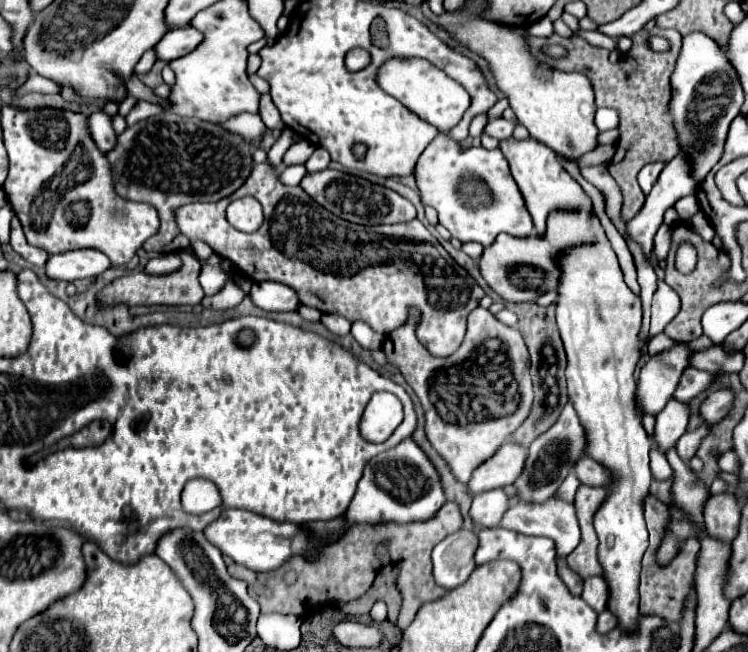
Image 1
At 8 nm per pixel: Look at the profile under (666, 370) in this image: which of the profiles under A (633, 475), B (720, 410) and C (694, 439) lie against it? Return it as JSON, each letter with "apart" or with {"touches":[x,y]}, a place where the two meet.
{"A":{"touches":[635,392]},"B":"apart","C":"apart"}

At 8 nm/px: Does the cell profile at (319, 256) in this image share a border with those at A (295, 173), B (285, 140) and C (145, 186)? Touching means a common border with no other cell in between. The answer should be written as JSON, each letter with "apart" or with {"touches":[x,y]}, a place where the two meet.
{"A":{"touches":[286,183]},"B":{"touches":[272,165]},"C":{"touches":[206,202]}}

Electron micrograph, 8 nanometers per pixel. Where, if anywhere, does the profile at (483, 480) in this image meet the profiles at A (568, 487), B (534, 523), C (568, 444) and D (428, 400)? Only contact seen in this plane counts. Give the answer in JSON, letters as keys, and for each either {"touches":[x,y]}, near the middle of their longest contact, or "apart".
{"A":"apart","B":"apart","C":{"touches":[523,466]},"D":{"touches":[485,461]}}

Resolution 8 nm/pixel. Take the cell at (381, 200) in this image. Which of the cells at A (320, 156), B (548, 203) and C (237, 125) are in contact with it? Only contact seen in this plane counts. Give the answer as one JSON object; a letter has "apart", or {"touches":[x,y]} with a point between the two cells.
{"A":{"touches":[320,170]},"B":"apart","C":"apart"}

